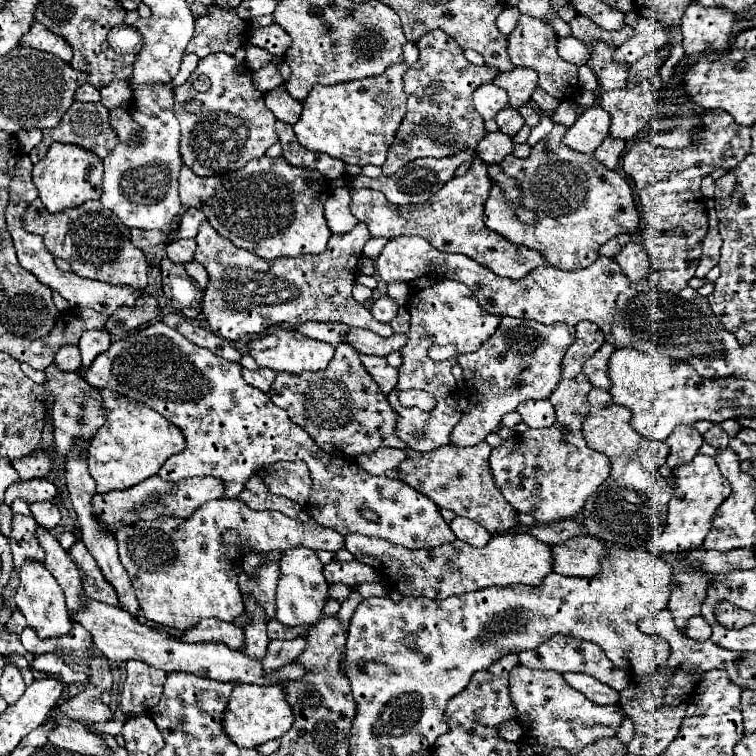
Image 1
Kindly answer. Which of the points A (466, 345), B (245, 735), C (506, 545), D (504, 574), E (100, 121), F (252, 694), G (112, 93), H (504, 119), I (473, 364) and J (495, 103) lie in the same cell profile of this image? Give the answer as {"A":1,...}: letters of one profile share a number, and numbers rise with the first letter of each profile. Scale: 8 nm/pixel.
{"A":1,"B":2,"C":3,"D":3,"E":4,"F":2,"G":5,"H":6,"I":7,"J":8}

